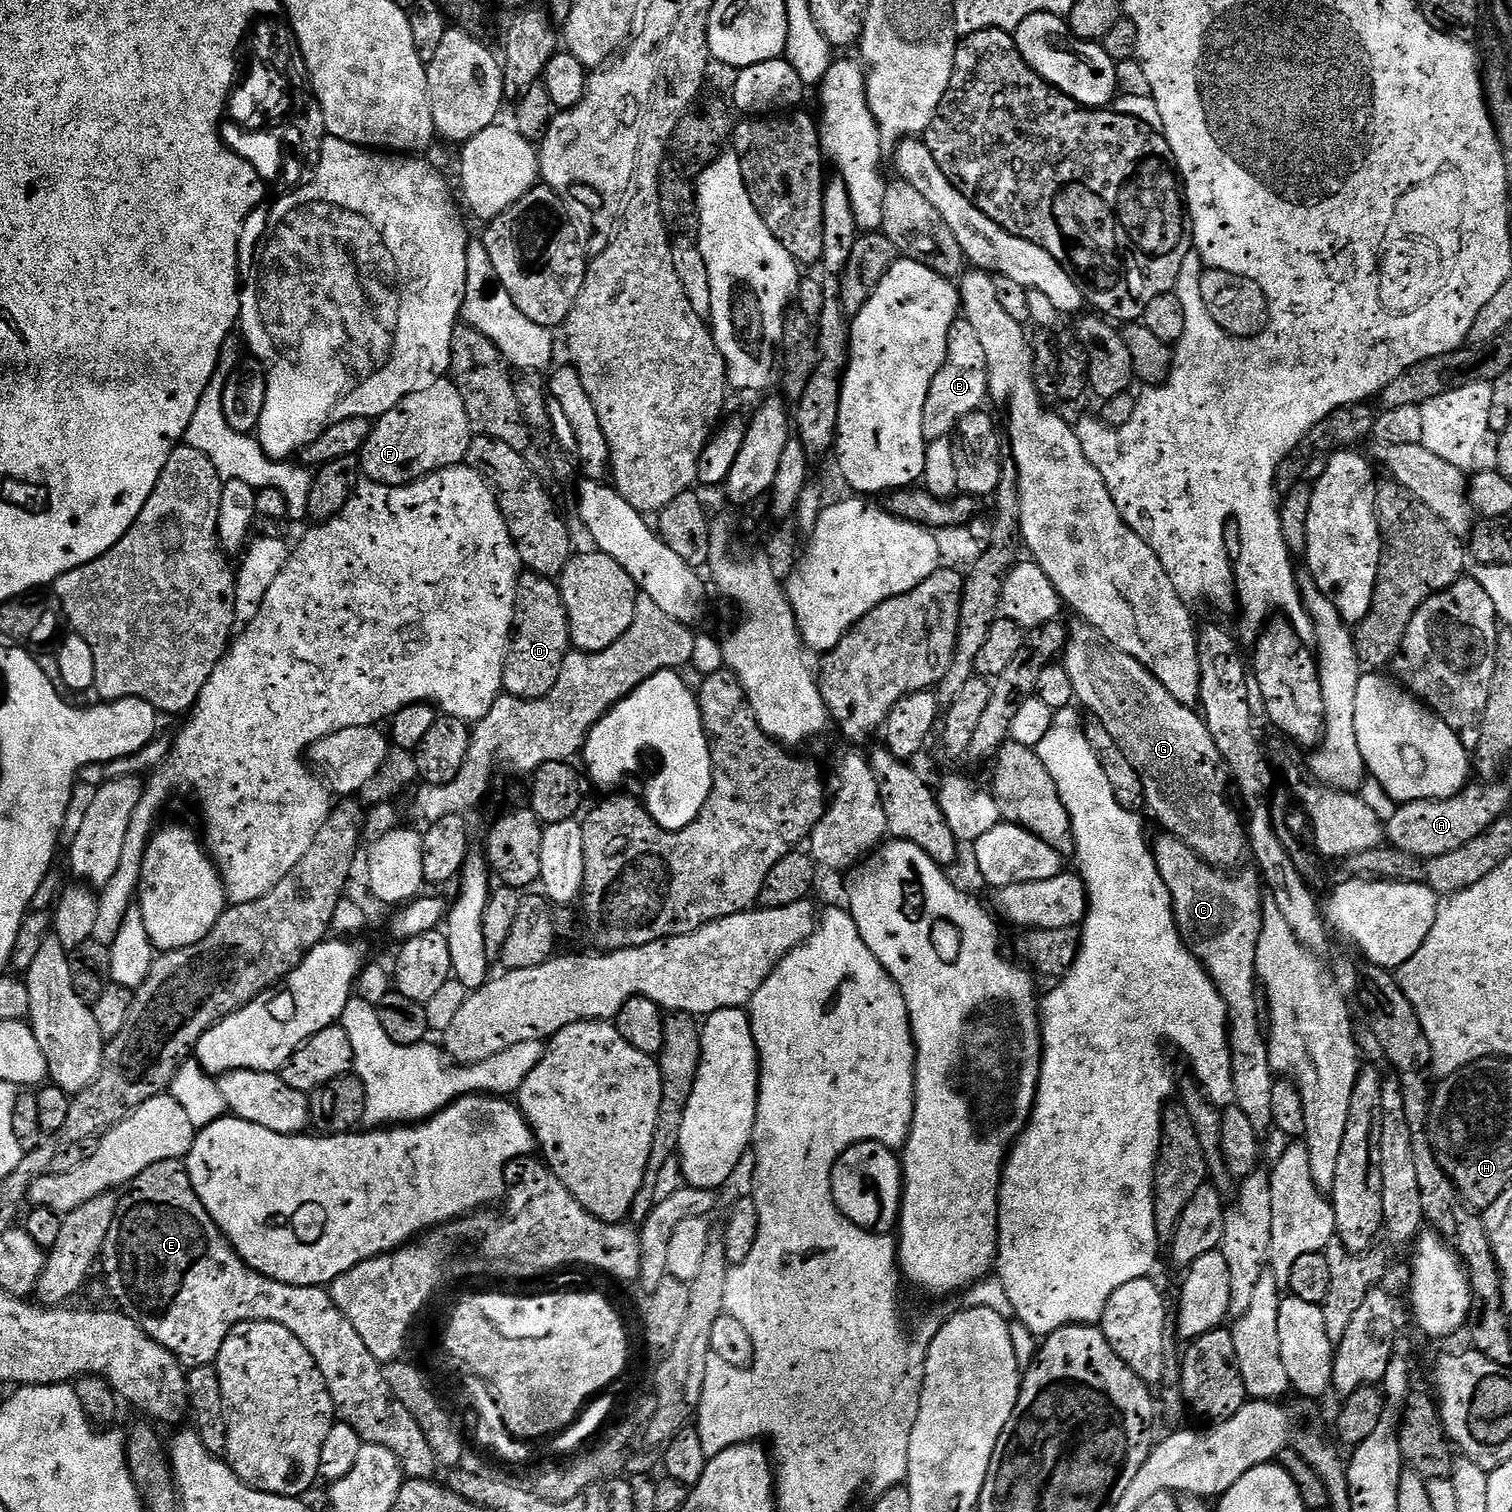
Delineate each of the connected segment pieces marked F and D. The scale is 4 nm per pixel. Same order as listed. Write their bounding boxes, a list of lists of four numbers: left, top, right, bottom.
[[359,378,474,488],[504,571,569,700]]

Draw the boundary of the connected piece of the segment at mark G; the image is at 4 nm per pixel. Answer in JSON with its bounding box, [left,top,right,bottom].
[1062,622,1248,870]

